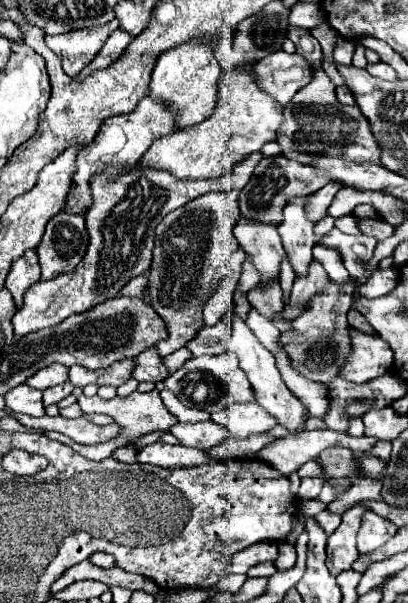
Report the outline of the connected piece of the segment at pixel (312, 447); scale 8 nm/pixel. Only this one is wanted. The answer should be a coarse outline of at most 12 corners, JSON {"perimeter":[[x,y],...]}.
{"perimeter":[[310,431],[278,439],[260,459],[282,475],[298,471],[328,447],[372,449],[376,439],[336,431]]}

